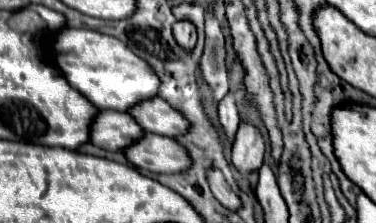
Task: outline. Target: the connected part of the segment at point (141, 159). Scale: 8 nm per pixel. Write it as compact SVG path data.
M146 133L144 139L130 145L124 155L136 169L152 173L174 175L192 167L192 157L188 155L188 149L184 145L180 145L176 139L152 133Z

